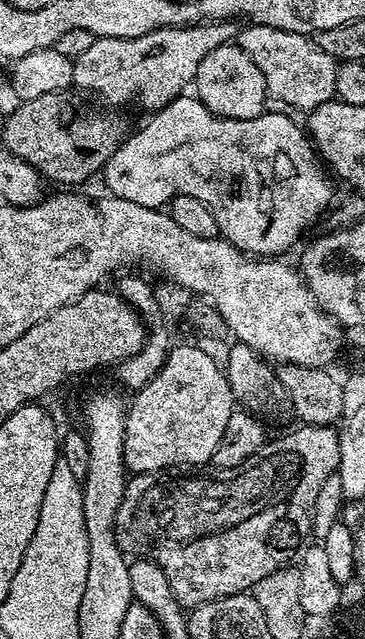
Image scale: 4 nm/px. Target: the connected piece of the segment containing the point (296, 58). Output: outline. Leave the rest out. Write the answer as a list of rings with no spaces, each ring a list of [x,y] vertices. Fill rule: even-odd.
[[[248,22],[245,25],[241,32],[239,29],[235,33],[235,43],[252,59],[254,66],[262,70],[268,95],[273,101],[281,100],[289,104],[284,105],[289,109],[301,108],[301,113],[307,114],[336,96],[338,62],[319,48],[315,39],[265,24]]]

